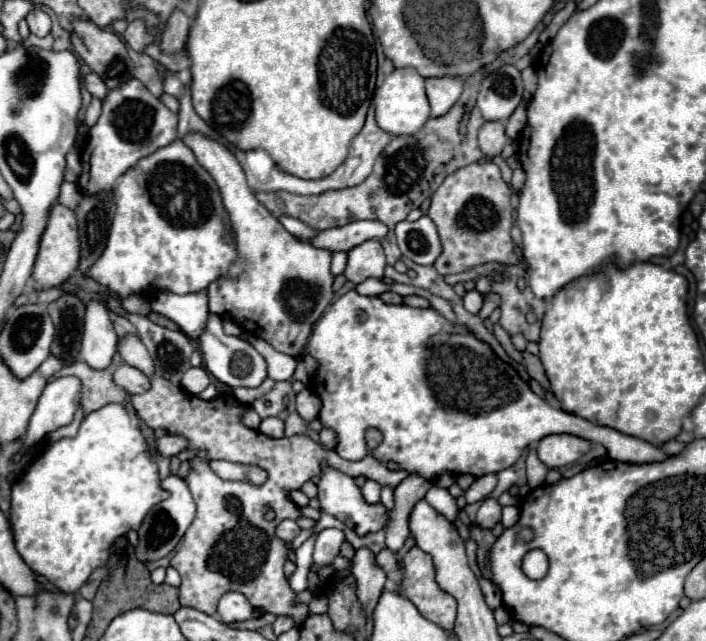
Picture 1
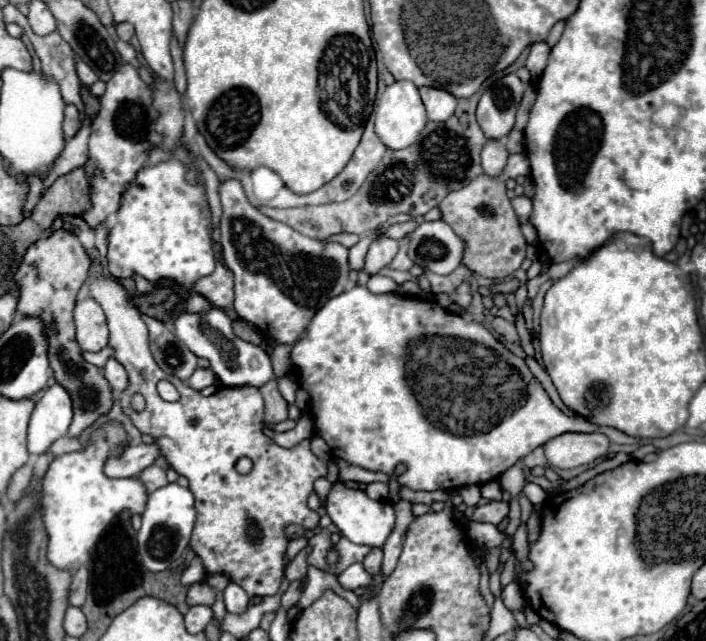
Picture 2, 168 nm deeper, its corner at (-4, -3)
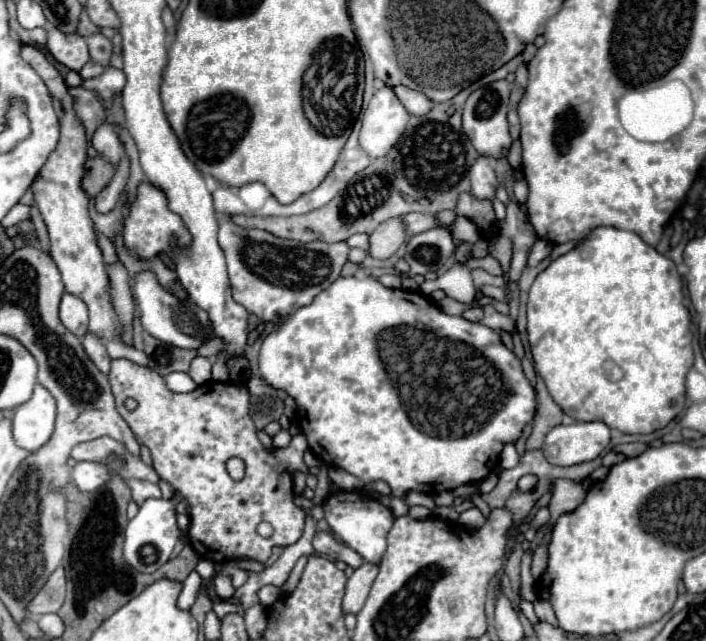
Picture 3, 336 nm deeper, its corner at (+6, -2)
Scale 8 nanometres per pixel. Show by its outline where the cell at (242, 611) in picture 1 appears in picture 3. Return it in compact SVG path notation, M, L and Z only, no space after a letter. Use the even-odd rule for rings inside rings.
M216 575L214 577L214 589L218 593L220 599L232 599L234 595L234 587L232 587L232 579L228 575Z

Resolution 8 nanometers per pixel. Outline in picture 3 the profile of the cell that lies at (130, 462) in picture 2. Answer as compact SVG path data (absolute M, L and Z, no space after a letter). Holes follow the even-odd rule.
M90 461L76 463L70 473L72 483L84 493L102 487L102 483L106 483L110 477L112 477L112 469L106 463L90 463Z

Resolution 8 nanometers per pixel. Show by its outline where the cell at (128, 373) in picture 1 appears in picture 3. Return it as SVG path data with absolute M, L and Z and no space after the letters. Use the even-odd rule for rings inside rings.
M86 333L86 335L82 337L82 345L84 345L86 355L92 359L92 363L106 375L106 373L110 371L110 361L112 361L112 359L108 357L102 339L96 337L94 333Z

